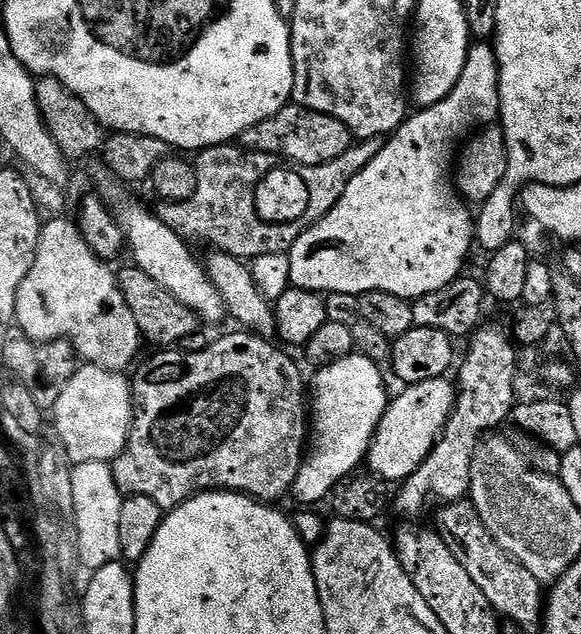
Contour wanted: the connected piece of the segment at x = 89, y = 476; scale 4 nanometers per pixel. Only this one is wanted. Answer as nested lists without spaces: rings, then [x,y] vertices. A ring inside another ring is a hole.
[[[106,461],[75,465],[71,475],[75,509],[73,533],[77,538],[77,561],[80,561],[87,571],[94,571],[120,560],[121,538],[117,536],[117,518],[121,516],[124,494],[120,493],[115,482],[114,468]]]

